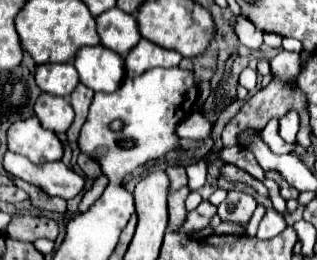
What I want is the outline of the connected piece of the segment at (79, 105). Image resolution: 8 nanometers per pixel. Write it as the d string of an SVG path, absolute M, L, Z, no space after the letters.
M78 84L74 88L74 92L70 94L70 104L72 104L76 116L74 116L74 122L70 124L70 128L66 130L68 142L76 142L78 134L80 134L80 128L82 128L86 116L88 116L88 108L92 104L92 96L94 96L94 92L88 86L84 86L84 84Z

